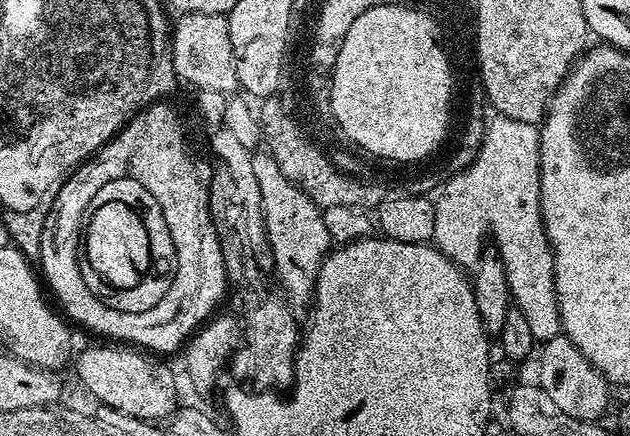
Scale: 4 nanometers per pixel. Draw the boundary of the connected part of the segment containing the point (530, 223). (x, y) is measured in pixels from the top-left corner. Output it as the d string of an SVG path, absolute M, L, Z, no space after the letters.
M497 114L495 117L487 120L484 128L484 140L480 146L480 152L476 160L468 166L464 171L455 172L451 176L452 180L445 185L444 188L439 188L440 196L435 196L434 202L436 205L436 216L434 217L434 233L432 239L435 246L440 248L440 251L450 259L455 259L460 264L461 268L472 269L480 262L481 255L485 254L484 238L488 234L496 235L496 247L501 259L504 260L504 268L508 274L508 289L511 298L514 300L515 308L518 308L522 315L526 316L527 324L530 325L530 330L536 341L547 341L554 336L561 334L562 328L560 325L560 310L558 309L558 301L556 300L556 258L552 256L552 245L548 242L548 234L544 228L544 218L540 212L540 128L535 123L527 123L526 121L514 121L510 117Z

